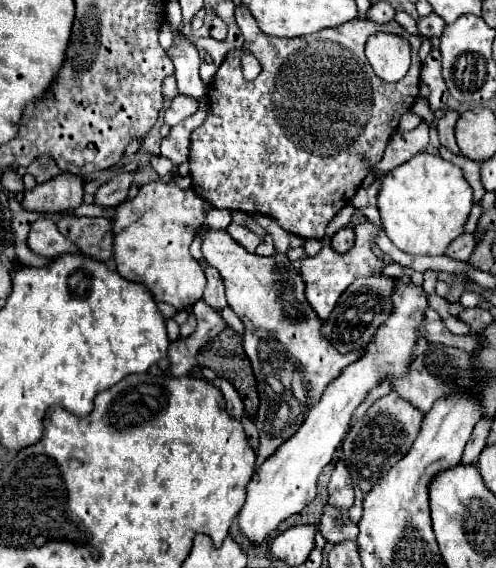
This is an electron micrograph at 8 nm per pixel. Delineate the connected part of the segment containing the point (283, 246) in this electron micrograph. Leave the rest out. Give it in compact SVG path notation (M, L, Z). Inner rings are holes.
M255 215L255 217L257 217L257 223L259 223L261 227L265 227L265 229L273 235L275 249L277 249L277 251L287 251L289 245L291 245L293 235L287 233L275 219L271 219L271 217L267 217L267 215Z

